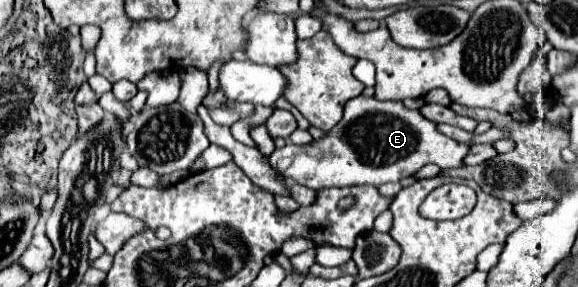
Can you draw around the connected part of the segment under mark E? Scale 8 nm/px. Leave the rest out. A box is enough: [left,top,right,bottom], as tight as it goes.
[270,94,468,190]

